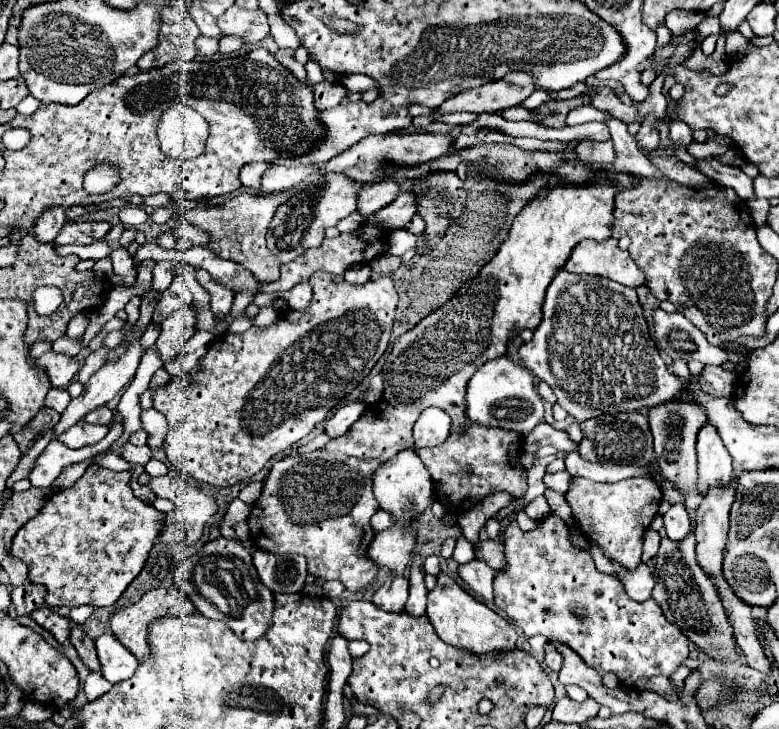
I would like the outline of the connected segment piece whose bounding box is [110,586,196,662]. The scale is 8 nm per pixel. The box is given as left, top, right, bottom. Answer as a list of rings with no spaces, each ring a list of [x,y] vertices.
[[[176,586],[172,588],[156,588],[156,590],[150,590],[146,592],[136,604],[128,606],[128,608],[122,608],[118,610],[112,620],[110,620],[110,628],[114,632],[114,636],[138,658],[138,662],[142,662],[144,658],[148,658],[148,642],[146,642],[146,636],[148,636],[148,624],[152,620],[158,620],[158,618],[164,618],[164,616],[192,616],[194,614],[194,604],[188,600],[188,596],[178,590]]]

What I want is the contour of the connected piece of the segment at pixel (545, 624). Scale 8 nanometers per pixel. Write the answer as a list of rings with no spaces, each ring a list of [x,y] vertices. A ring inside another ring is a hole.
[[[548,514],[542,520],[536,520],[536,528],[530,532],[520,530],[518,522],[512,520],[504,528],[504,556],[506,566],[500,570],[494,578],[494,602],[500,610],[506,612],[506,616],[522,628],[526,638],[532,638],[536,634],[542,634],[548,638],[548,642],[560,642],[570,646],[590,668],[594,668],[598,674],[612,672],[618,676],[618,680],[638,692],[652,690],[660,694],[666,700],[678,700],[682,694],[682,688],[676,688],[670,680],[670,676],[678,670],[678,666],[688,658],[688,638],[670,624],[658,604],[640,604],[632,600],[622,582],[616,576],[604,574],[596,570],[592,556],[588,550],[580,550],[572,544],[570,528],[566,522],[556,516]],[[582,608],[586,614],[584,618],[578,618],[572,610]]]

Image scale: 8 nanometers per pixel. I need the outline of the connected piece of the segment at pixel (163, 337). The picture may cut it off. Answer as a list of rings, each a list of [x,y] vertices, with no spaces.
[[[184,306],[180,310],[174,310],[164,322],[160,322],[160,336],[154,346],[164,362],[170,362],[180,354],[182,346],[192,336],[194,326],[196,326],[194,306]]]

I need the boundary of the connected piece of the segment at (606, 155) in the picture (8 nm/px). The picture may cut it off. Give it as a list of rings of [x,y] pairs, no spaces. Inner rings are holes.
[[[582,140],[576,148],[576,160],[584,164],[604,164],[610,166],[616,158],[612,142],[596,142],[596,140]]]

